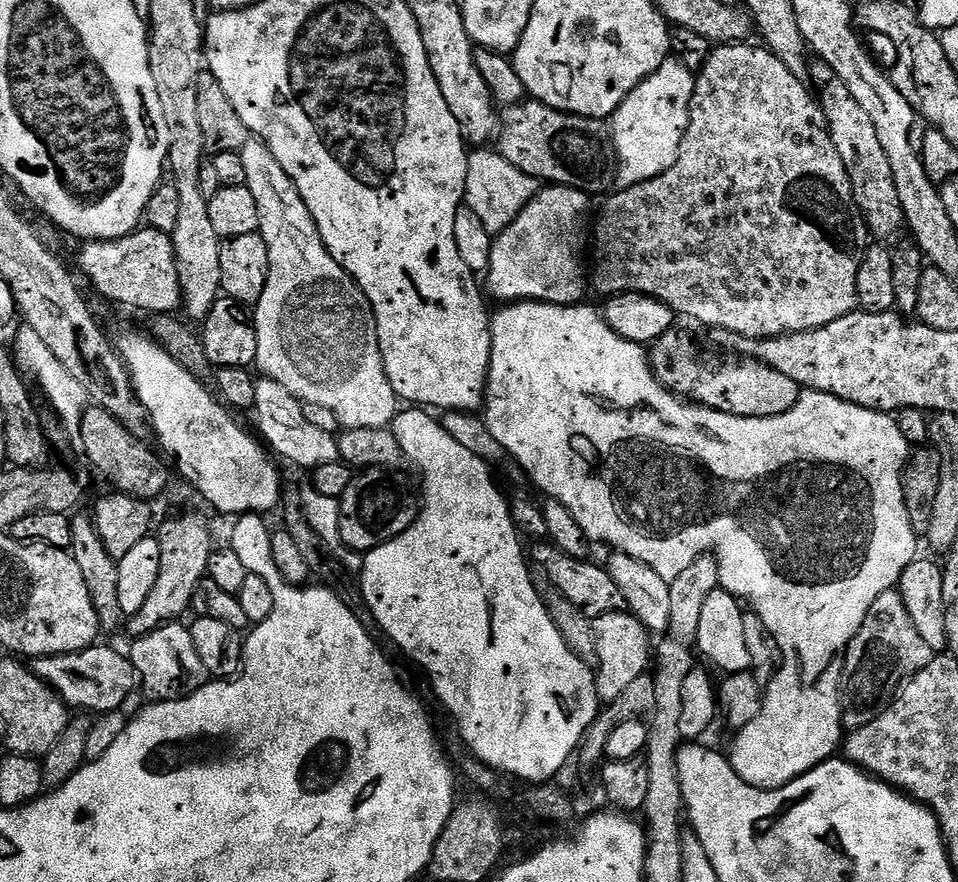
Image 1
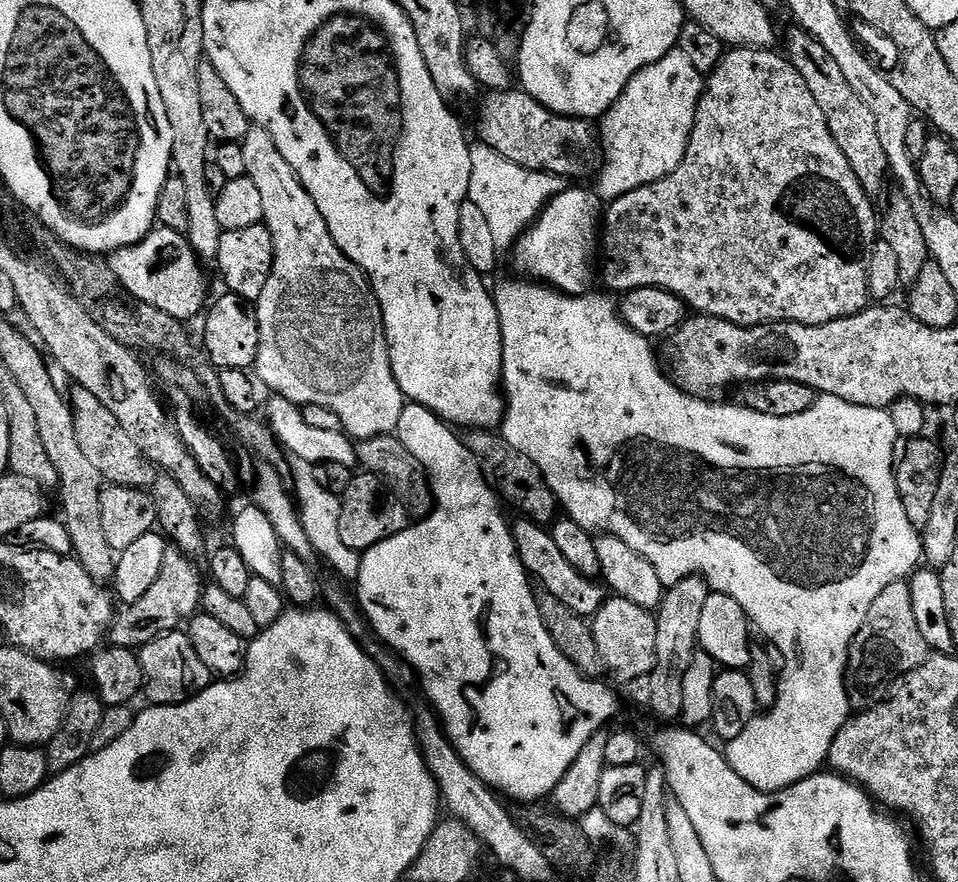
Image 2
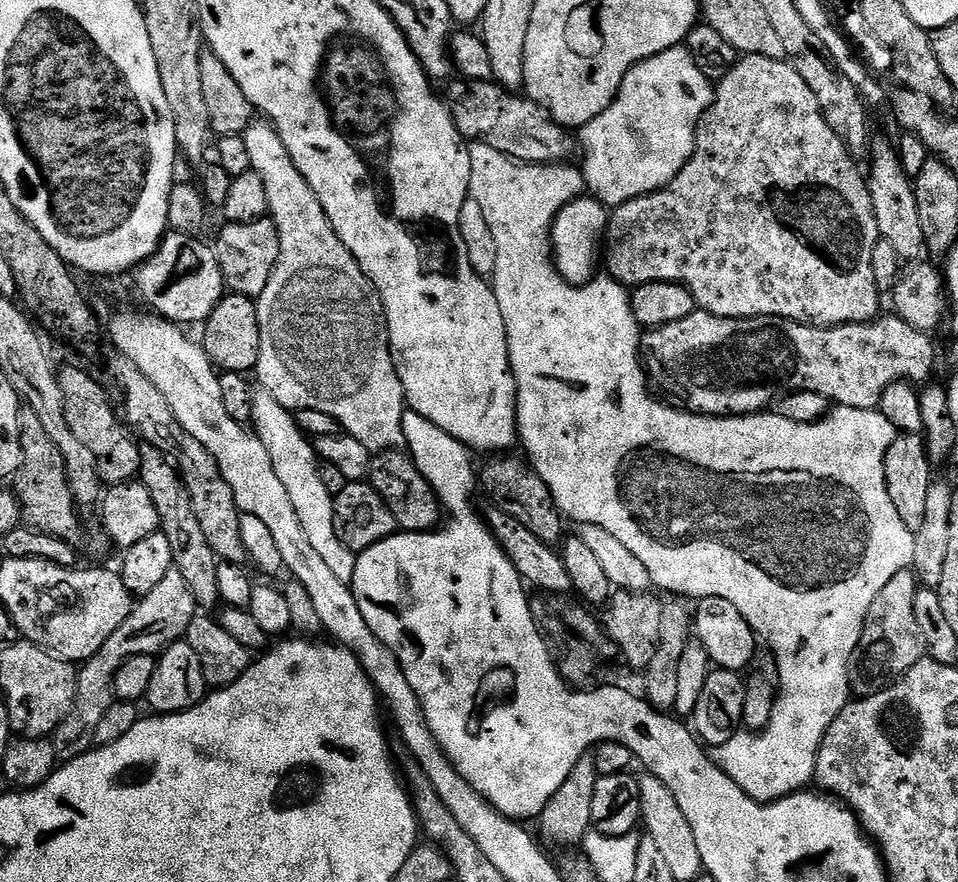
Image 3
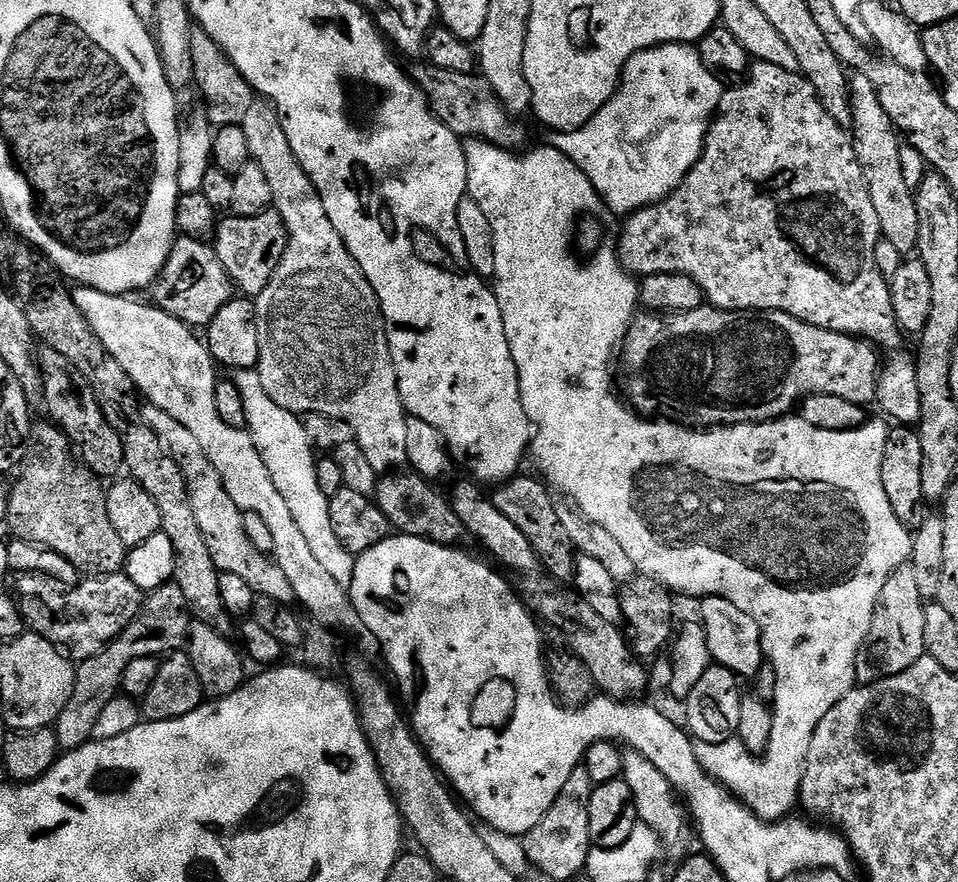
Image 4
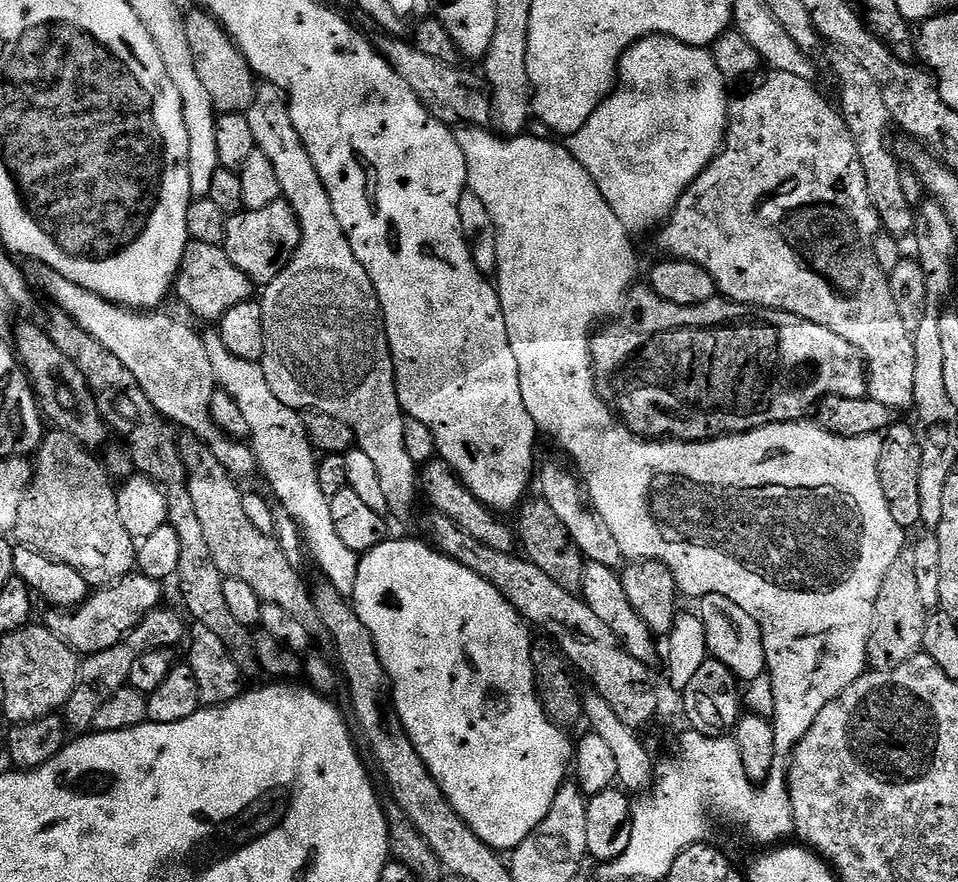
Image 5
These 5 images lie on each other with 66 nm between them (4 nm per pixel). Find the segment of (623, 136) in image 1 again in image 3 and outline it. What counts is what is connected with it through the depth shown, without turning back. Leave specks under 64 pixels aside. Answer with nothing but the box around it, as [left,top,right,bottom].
[578,47,713,210]

